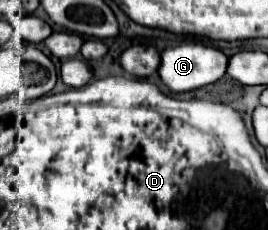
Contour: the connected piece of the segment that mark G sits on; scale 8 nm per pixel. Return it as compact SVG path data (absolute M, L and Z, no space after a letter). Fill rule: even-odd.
M186 42L186 44L162 50L158 76L162 84L168 86L172 92L190 92L190 90L196 90L220 80L226 72L226 64L228 64L228 58L220 50L198 44L198 42Z

